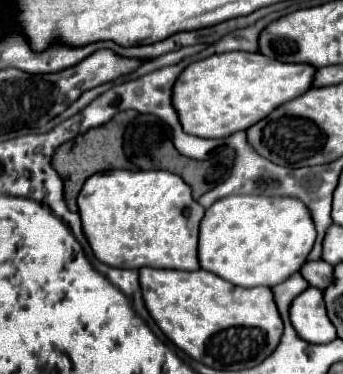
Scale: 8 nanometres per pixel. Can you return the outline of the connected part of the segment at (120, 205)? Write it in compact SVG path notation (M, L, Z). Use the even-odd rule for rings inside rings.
M108 170L108 172L100 172L100 174L94 174L86 180L80 196L78 196L78 208L80 208L80 218L82 218L82 228L84 228L84 234L86 238L90 238L90 246L96 254L96 258L108 266L114 266L114 268L144 268L144 266L150 266L150 268L178 268L178 270L198 270L200 268L200 262L198 262L198 228L200 228L200 220L204 216L204 208L192 198L192 190L190 186L176 174L172 172L166 172L166 170ZM184 208L190 208L192 214L188 218L182 216L182 210Z

